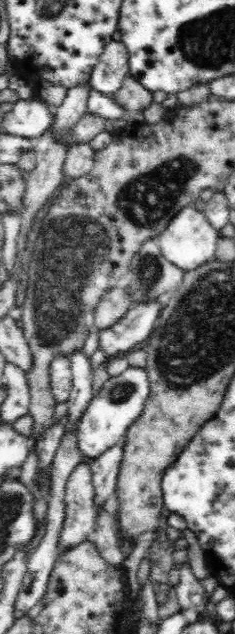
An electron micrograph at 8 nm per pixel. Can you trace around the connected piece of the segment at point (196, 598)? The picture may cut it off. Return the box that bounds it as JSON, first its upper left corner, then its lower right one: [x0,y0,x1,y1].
[175,563,208,613]

